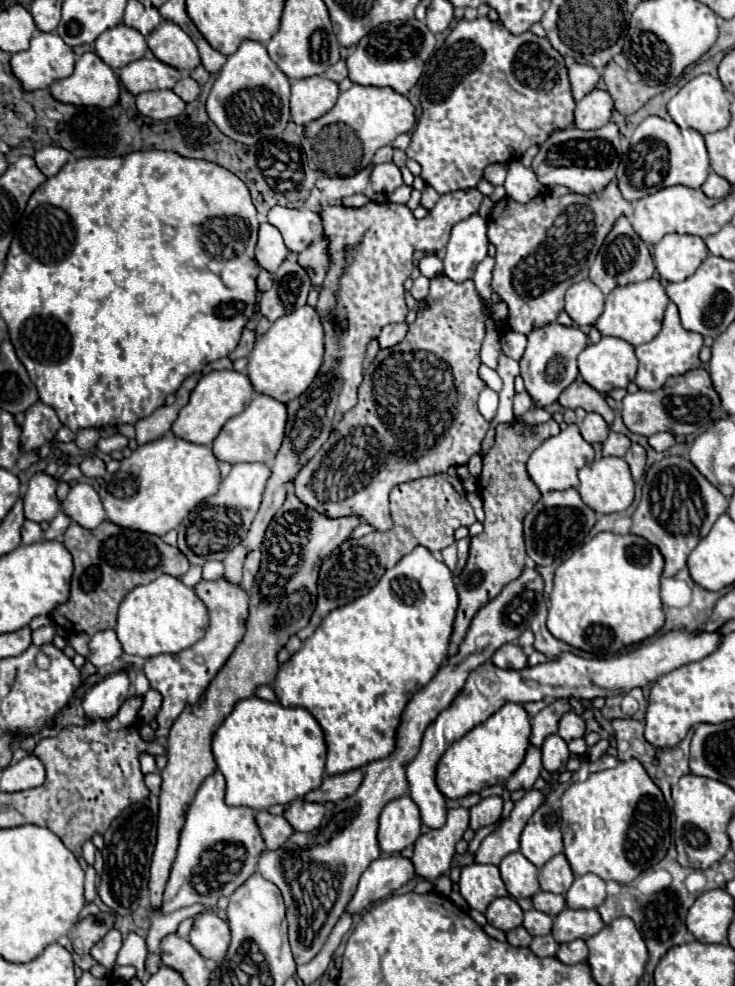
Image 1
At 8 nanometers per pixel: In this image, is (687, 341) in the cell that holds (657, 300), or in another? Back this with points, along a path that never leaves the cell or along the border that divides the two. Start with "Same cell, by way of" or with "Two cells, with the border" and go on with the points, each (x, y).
Two cells, with the border (634, 347), (650, 342), (659, 334), (662, 330), (665, 310), (670, 301)

